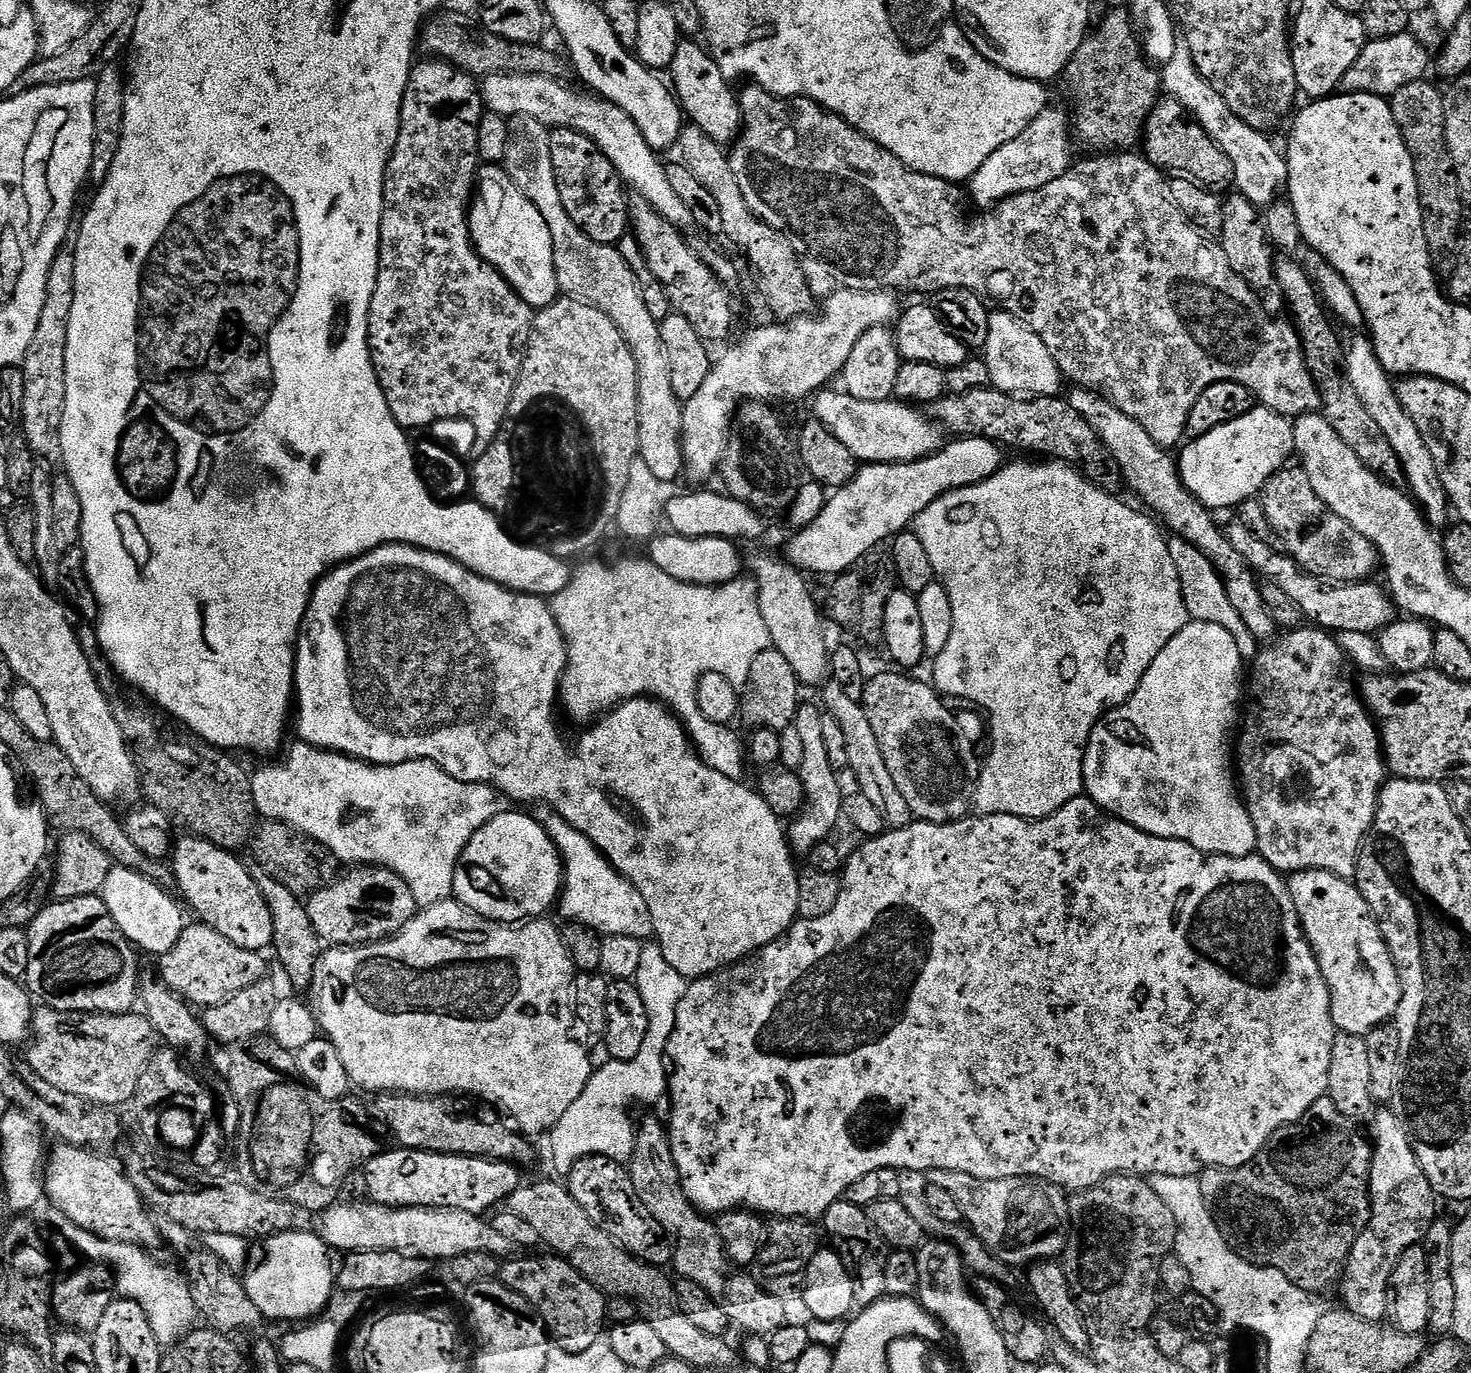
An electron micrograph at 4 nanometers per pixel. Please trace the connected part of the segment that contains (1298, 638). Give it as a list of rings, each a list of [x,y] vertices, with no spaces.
[[[1308,626],[1312,628],[1292,628],[1289,632],[1284,632],[1275,637],[1271,642],[1265,643],[1263,648],[1264,653],[1256,660],[1256,669],[1251,669],[1250,672],[1250,696],[1252,692],[1252,705],[1247,705],[1246,715],[1242,720],[1242,727],[1238,732],[1238,776],[1242,781],[1242,795],[1248,805],[1248,813],[1252,815],[1252,821],[1256,827],[1256,846],[1259,855],[1264,857],[1267,864],[1272,865],[1273,868],[1279,870],[1284,874],[1291,874],[1294,872],[1309,872],[1310,870],[1322,870],[1323,872],[1333,872],[1336,876],[1342,876],[1345,878],[1355,877],[1356,872],[1356,859],[1360,856],[1360,847],[1364,844],[1364,839],[1368,836],[1368,831],[1371,833],[1373,831],[1374,825],[1376,823],[1376,818],[1378,815],[1378,805],[1382,800],[1382,785],[1385,783],[1386,775],[1384,776],[1384,762],[1380,758],[1380,732],[1376,729],[1377,721],[1374,719],[1373,713],[1369,711],[1366,707],[1365,701],[1361,699],[1359,695],[1356,696],[1352,693],[1352,688],[1350,685],[1344,681],[1344,672],[1340,667],[1344,664],[1344,652],[1340,649],[1340,644],[1335,640],[1337,637],[1333,635],[1331,631],[1325,630],[1320,626]]]

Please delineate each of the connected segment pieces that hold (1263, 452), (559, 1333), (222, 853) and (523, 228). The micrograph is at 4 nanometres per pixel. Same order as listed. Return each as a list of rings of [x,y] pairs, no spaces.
[[[1254,406],[1246,414],[1189,439],[1183,445],[1184,453],[1178,456],[1180,477],[1186,490],[1211,510],[1239,506],[1259,497],[1264,483],[1279,472],[1285,462],[1291,461],[1288,459],[1293,459],[1296,443],[1292,425],[1293,421],[1282,413]]]
[[[555,1254],[547,1255],[505,1259],[499,1279],[519,1296],[525,1296],[559,1347],[565,1348],[567,1352],[586,1350],[586,1346],[595,1344],[605,1331],[604,1319],[608,1316],[609,1297],[597,1284],[585,1278],[570,1261]]]
[[[200,836],[177,839],[170,853],[170,872],[180,883],[186,904],[188,899],[187,907],[192,907],[201,921],[226,934],[238,946],[253,950],[268,948],[272,944],[272,922],[262,888],[256,885],[235,851],[221,846],[215,839]]]
[[[507,171],[492,172],[489,176],[481,175],[478,180],[478,196],[479,199],[480,196],[484,199],[484,216],[488,219],[493,234],[500,239],[505,258],[516,264],[515,283],[521,298],[536,310],[553,304],[561,287],[556,280],[550,226],[546,218],[542,218],[538,206],[534,206],[532,199],[521,190]]]

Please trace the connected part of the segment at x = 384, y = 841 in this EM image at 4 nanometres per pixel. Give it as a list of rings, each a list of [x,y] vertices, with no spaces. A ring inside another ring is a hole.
[[[303,742],[289,743],[284,760],[277,764],[264,764],[252,777],[252,802],[261,817],[279,820],[313,836],[317,845],[325,849],[336,848],[336,856],[344,860],[348,852],[359,848],[372,848],[377,844],[388,852],[400,855],[398,871],[412,887],[412,893],[421,905],[453,895],[452,883],[456,880],[456,863],[461,863],[464,847],[472,835],[498,811],[492,800],[484,800],[485,789],[470,784],[459,775],[443,772],[436,760],[407,760],[401,764],[367,764],[342,752],[329,752]]]

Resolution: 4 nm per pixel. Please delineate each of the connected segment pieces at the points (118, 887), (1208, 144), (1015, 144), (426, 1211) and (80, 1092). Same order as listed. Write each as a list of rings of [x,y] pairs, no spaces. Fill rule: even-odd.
[[[113,870],[106,878],[102,895],[108,913],[137,949],[145,948],[146,951],[157,952],[157,954],[169,952],[186,927],[185,909],[181,901],[179,899],[176,901],[166,888],[140,872]]]
[[[1171,98],[1161,99],[1148,116],[1142,133],[1142,152],[1157,168],[1161,170],[1173,168],[1173,173],[1199,178],[1208,186],[1224,184],[1234,176],[1231,155],[1189,117],[1178,101]]]
[[[1045,107],[1044,112],[1038,114],[1038,118],[1034,118],[1034,122],[1022,130],[1022,134],[1018,134],[1018,138],[1006,142],[1006,146],[998,146],[998,150],[994,150],[994,154],[990,154],[990,158],[978,166],[970,181],[974,203],[991,209],[999,205],[1001,200],[1009,200],[1011,196],[1037,192],[1066,171],[1070,166],[1068,151],[1073,144],[1070,139],[1070,120],[1065,113],[1063,116],[1058,109],[1052,107]]]
[[[371,1198],[364,1200],[344,1200],[341,1204],[332,1204],[320,1216],[318,1235],[329,1249],[340,1251],[340,1254],[366,1251],[398,1251],[411,1256],[424,1257],[428,1261],[444,1260],[450,1262],[463,1252],[489,1252],[497,1258],[509,1255],[509,1240],[498,1234],[494,1226],[483,1215],[468,1212],[465,1208],[449,1206],[393,1206],[378,1204]]]
[[[43,1006],[44,1008],[37,1007],[32,1013],[32,1027],[30,1029],[30,1045],[32,1049],[28,1052],[28,1064],[37,1072],[38,1075],[44,1079],[43,1083],[47,1086],[55,1088],[60,1092],[66,1094],[77,1095],[78,1098],[91,1100],[95,1104],[116,1106],[120,1099],[124,1096],[124,1091],[128,1088],[128,1068],[139,1069],[145,1063],[146,1055],[144,1051],[148,1048],[148,1039],[154,1036],[152,1024],[147,1015],[136,1016],[135,1011],[123,1012],[120,1016],[112,1016],[107,1012],[63,1012],[58,1008],[51,1006]]]

